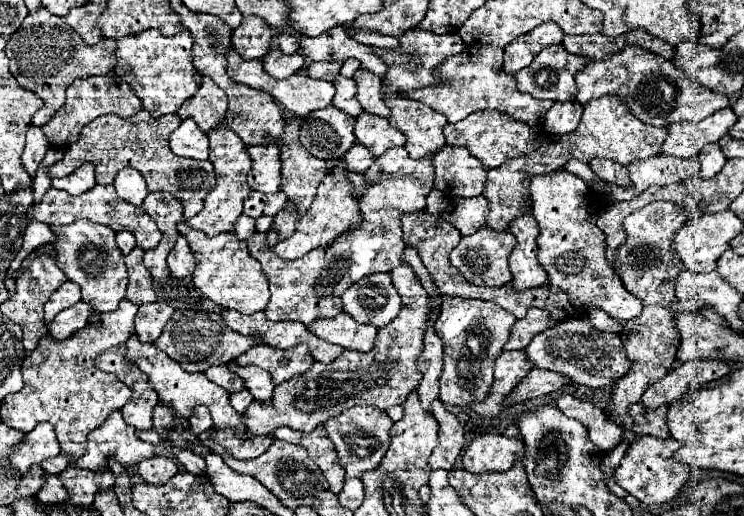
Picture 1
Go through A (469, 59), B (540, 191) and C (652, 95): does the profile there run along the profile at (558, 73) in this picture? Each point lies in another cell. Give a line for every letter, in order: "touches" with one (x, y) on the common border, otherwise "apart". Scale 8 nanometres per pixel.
A: touches (528, 92)
B: apart
C: touches (575, 83)

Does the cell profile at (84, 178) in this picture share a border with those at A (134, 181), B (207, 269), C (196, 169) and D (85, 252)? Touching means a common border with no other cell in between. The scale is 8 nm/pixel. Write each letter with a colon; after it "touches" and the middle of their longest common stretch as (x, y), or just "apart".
A: apart
B: apart
C: touches (77, 168)
D: apart

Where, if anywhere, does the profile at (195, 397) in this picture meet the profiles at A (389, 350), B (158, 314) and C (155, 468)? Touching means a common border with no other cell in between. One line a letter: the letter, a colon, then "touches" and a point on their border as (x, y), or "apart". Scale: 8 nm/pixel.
A: touches (246, 425)
B: touches (142, 340)
C: apart

